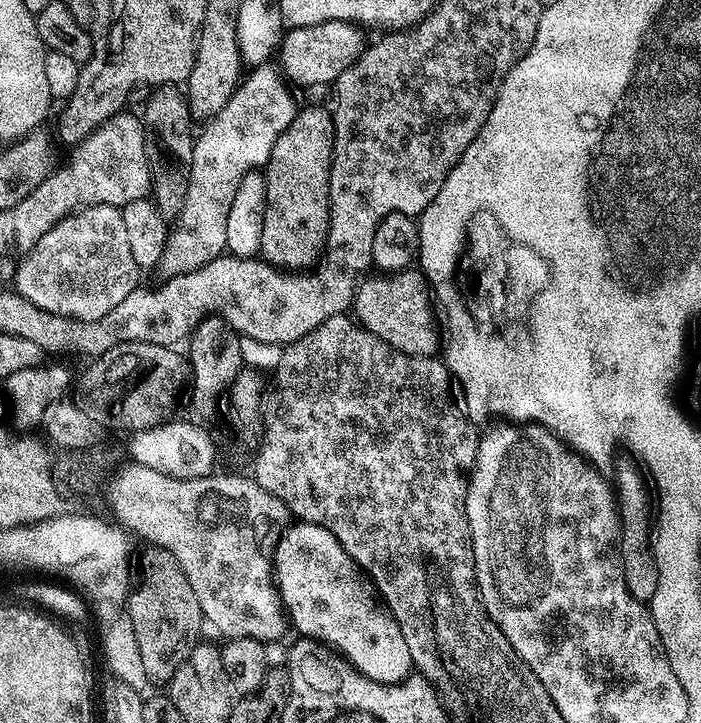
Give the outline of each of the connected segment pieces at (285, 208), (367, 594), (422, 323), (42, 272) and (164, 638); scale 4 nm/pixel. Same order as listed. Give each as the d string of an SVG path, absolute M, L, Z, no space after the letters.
M301 107L290 126L282 130L278 142L274 142L268 163L263 169L266 202L259 255L281 270L307 269L308 260L319 261L323 253L328 240L328 167L332 164L332 136L335 133L329 109Z
M293 523L285 527L280 534L274 553L274 583L280 594L287 619L301 632L301 637L321 645L333 644L339 655L352 668L368 680L383 685L399 685L413 675L410 649L406 646L406 638L402 638L402 630L391 612L378 599L378 593L370 583L367 575L346 554L346 550L326 530L317 524Z
M416 270L375 275L361 279L356 285L356 294L351 307L355 323L365 332L386 342L395 352L405 352L411 356L427 356L435 353L438 340L432 337L432 324L428 321L430 292L423 275Z
M90 204L59 220L16 266L15 291L35 308L66 320L90 324L110 314L126 294L138 287L138 269L130 254L121 209Z
M145 548L140 556L140 581L135 581L126 597L126 618L134 626L136 651L142 658L145 677L167 682L190 658L194 646L201 643L200 627L205 627L206 621L202 606L198 606L198 594L194 594L194 586L190 586L176 555L166 548Z

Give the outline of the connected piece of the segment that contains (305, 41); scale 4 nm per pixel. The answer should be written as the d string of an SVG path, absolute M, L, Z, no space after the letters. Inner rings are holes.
M341 20L324 22L301 28L289 27L280 42L280 68L283 79L289 85L301 84L312 88L315 84L335 85L336 79L360 57L366 47L366 40L359 36L357 29ZM284 71L284 74L283 72Z

